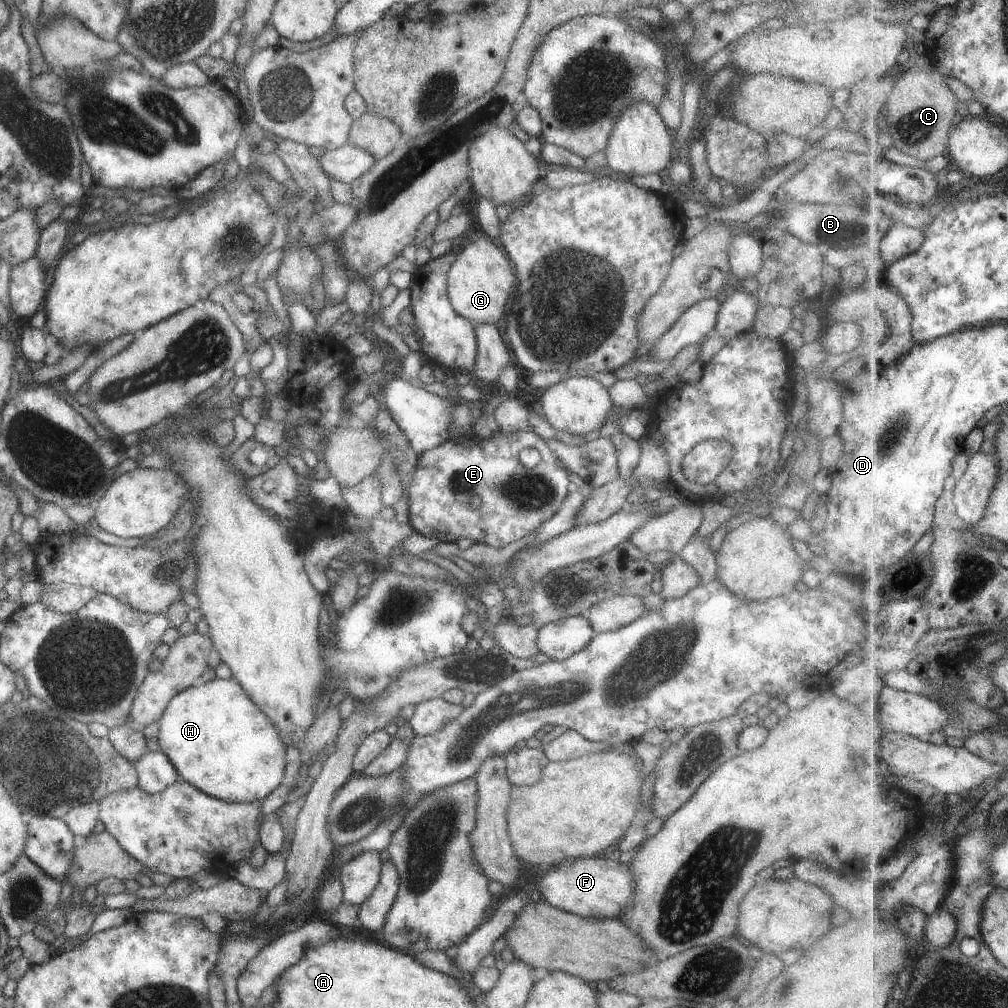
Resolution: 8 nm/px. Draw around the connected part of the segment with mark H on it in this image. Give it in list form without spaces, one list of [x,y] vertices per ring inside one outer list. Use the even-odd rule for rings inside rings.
[[[229,677],[197,682],[175,695],[158,718],[156,741],[178,778],[230,803],[261,801],[283,783],[285,748],[277,729]]]

